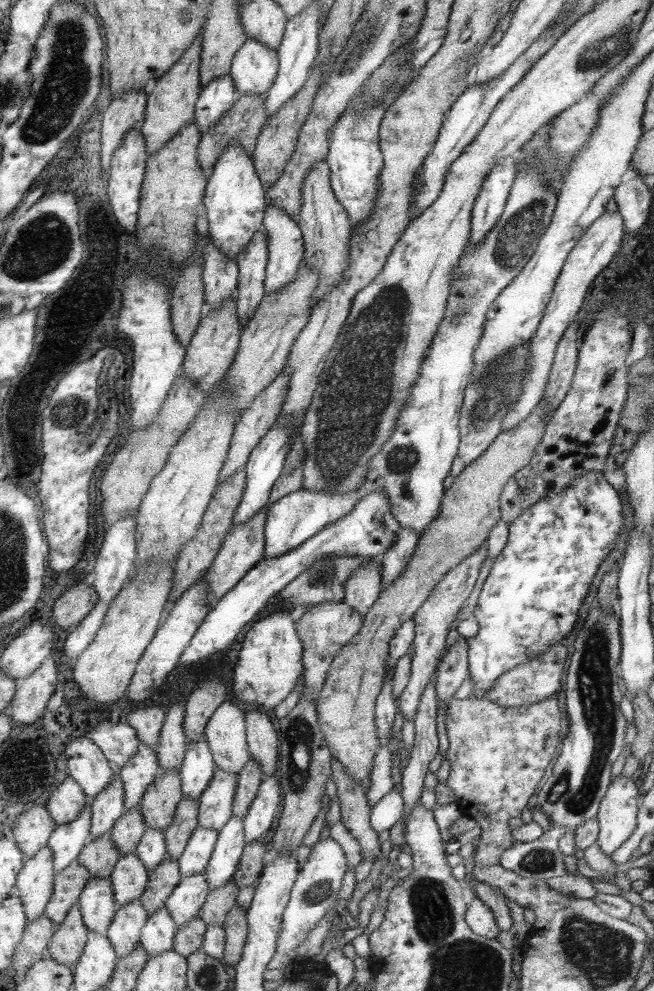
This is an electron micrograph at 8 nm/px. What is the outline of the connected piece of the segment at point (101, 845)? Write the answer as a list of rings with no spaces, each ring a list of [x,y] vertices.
[[[105,832],[91,840],[78,855],[78,864],[82,864],[91,873],[91,878],[109,878],[121,855]]]

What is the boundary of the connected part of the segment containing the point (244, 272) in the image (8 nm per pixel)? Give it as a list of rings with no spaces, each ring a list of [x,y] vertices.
[[[264,231],[256,232],[247,247],[235,258],[239,268],[237,293],[238,315],[243,326],[251,319],[267,295],[266,268],[270,242]]]

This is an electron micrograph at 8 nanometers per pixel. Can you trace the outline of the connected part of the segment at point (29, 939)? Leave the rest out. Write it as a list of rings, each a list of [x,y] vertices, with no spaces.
[[[45,914],[36,921],[27,922],[22,940],[16,945],[11,970],[26,974],[35,962],[49,957],[49,942],[57,928]]]

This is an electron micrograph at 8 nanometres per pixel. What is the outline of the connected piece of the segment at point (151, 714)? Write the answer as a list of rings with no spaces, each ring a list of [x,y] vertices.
[[[142,704],[136,708],[131,708],[125,719],[136,730],[139,740],[156,750],[159,746],[165,713],[163,707],[150,706],[150,708],[146,708]]]

